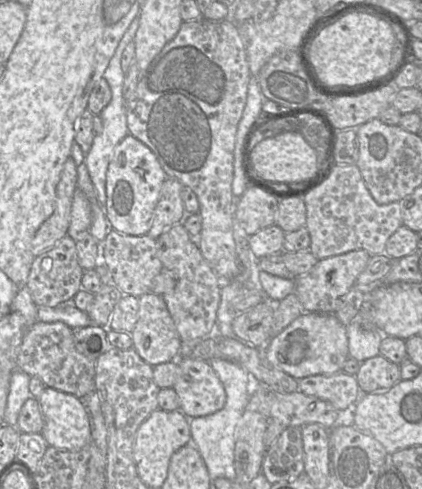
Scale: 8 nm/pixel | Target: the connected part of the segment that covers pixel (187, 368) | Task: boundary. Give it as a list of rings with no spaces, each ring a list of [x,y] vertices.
[[[178,359],[178,365],[173,389],[180,399],[180,411],[188,418],[220,411],[225,405],[226,393],[210,362]]]

